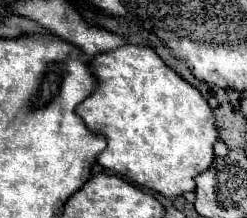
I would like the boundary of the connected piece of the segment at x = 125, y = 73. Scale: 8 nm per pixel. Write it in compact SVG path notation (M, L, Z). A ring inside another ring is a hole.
M124 44L112 52L102 52L90 60L92 74L96 78L96 90L78 104L76 112L84 120L90 132L102 134L108 142L106 150L98 154L96 162L110 172L130 178L134 184L150 188L162 196L180 196L196 188L194 178L206 172L214 160L214 142L218 140L216 124L208 102L202 94L176 72L172 72L152 48Z

